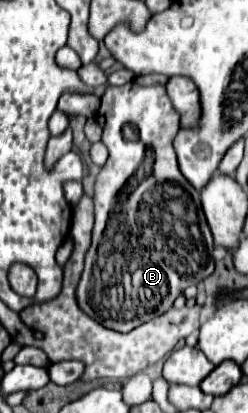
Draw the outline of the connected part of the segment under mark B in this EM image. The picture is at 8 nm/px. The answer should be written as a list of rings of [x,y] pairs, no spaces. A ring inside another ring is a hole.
[[[128,82],[124,86],[108,86],[106,94],[102,96],[102,104],[100,104],[96,120],[102,126],[102,142],[108,148],[108,160],[102,166],[102,170],[96,176],[96,182],[94,182],[94,196],[92,196],[92,200],[94,200],[94,230],[92,230],[92,244],[90,244],[88,254],[84,258],[82,278],[80,278],[78,286],[76,286],[76,302],[78,302],[80,310],[84,310],[84,314],[94,318],[102,326],[106,326],[110,330],[116,330],[116,332],[130,332],[136,326],[140,326],[140,324],[144,324],[144,322],[164,314],[174,304],[174,300],[190,284],[198,284],[198,282],[202,282],[204,278],[208,278],[214,272],[214,258],[212,258],[214,244],[212,244],[212,234],[210,234],[210,228],[208,228],[208,224],[204,220],[204,212],[202,212],[202,206],[200,206],[200,194],[190,186],[190,182],[178,170],[178,162],[176,162],[176,154],[174,154],[174,148],[172,148],[172,140],[174,140],[176,132],[180,130],[180,118],[178,118],[178,112],[174,110],[174,106],[172,106],[172,102],[170,102],[170,98],[166,94],[166,88],[158,86],[158,84],[156,86],[138,86],[136,82]]]

